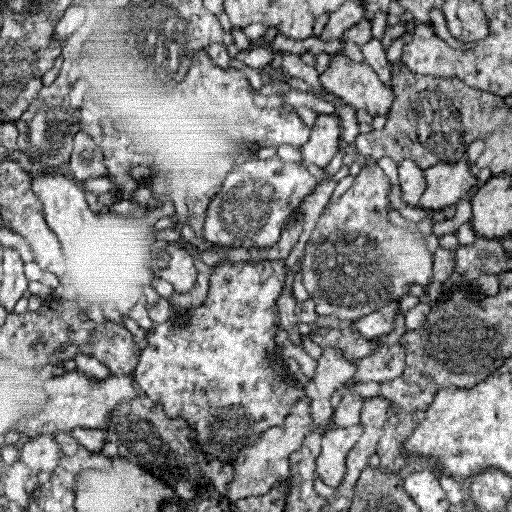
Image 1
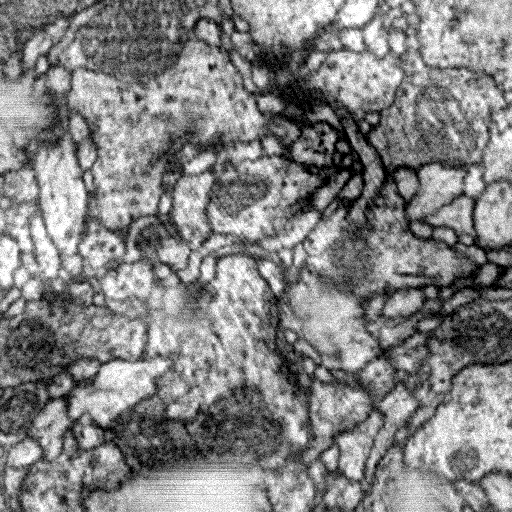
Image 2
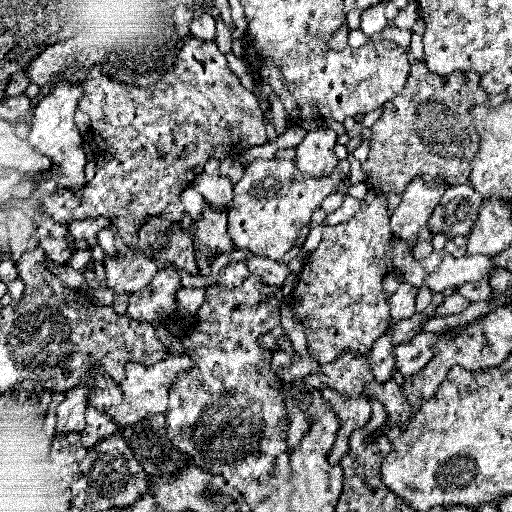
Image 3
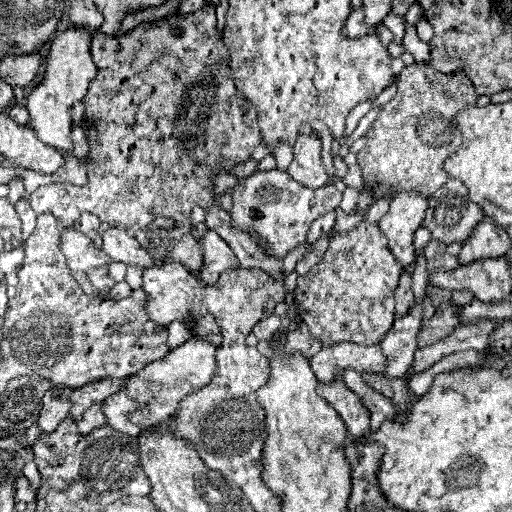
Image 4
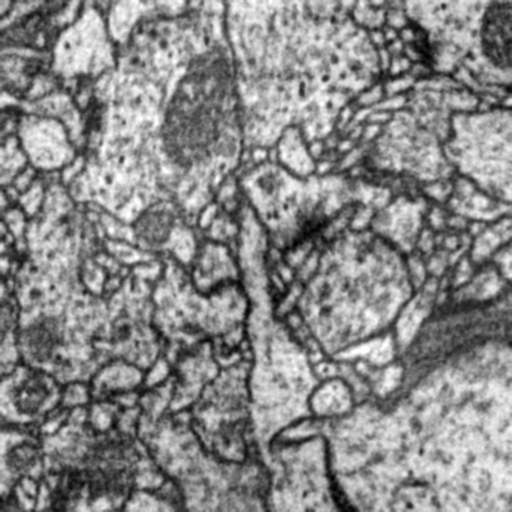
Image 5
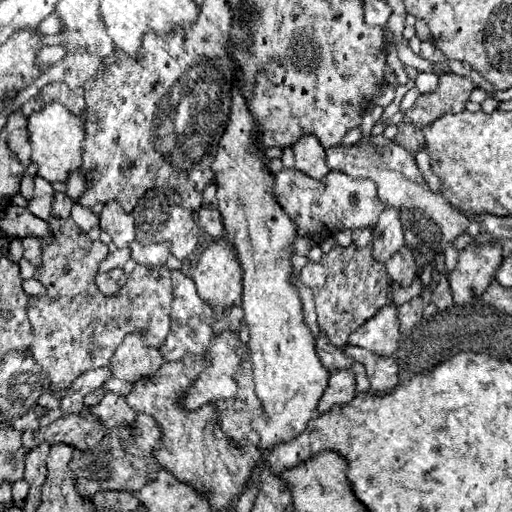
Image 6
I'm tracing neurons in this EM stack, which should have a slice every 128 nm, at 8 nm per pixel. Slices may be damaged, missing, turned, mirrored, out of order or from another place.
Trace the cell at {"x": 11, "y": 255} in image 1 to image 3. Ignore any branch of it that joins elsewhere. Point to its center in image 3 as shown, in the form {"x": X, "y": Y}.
{"x": 20, "y": 228}

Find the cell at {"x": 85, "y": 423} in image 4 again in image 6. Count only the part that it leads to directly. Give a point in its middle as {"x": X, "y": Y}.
{"x": 113, "y": 411}

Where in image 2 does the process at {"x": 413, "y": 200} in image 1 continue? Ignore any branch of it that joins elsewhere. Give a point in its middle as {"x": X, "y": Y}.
{"x": 407, "y": 180}

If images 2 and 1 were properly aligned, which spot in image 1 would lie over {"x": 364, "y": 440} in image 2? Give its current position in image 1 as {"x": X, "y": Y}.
{"x": 347, "y": 438}

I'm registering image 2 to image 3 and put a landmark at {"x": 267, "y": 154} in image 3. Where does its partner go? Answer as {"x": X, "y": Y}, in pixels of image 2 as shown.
{"x": 257, "y": 151}

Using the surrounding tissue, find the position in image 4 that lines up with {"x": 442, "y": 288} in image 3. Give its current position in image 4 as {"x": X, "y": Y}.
{"x": 439, "y": 295}

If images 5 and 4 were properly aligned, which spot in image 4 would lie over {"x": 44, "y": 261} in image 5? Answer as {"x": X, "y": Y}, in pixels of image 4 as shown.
{"x": 45, "y": 265}

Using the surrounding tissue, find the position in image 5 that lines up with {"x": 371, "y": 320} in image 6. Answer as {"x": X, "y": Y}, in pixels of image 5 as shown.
{"x": 377, "y": 321}

